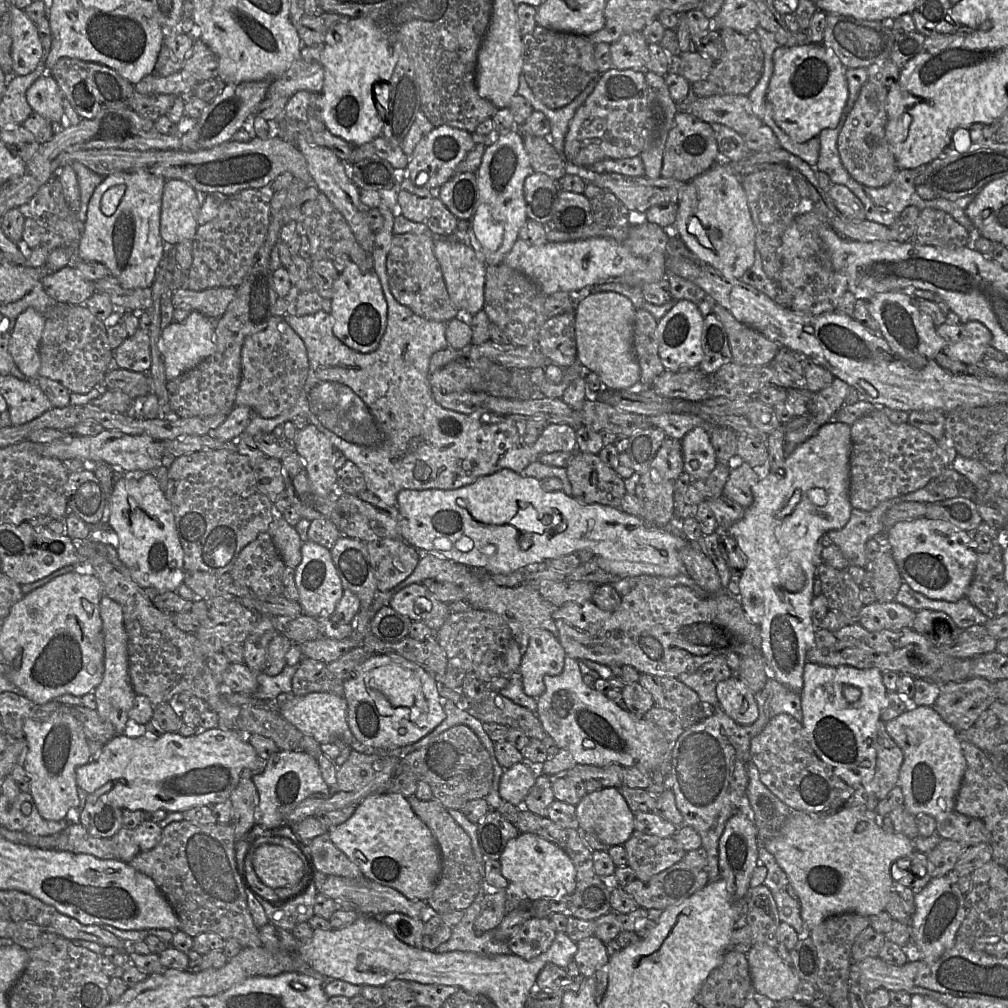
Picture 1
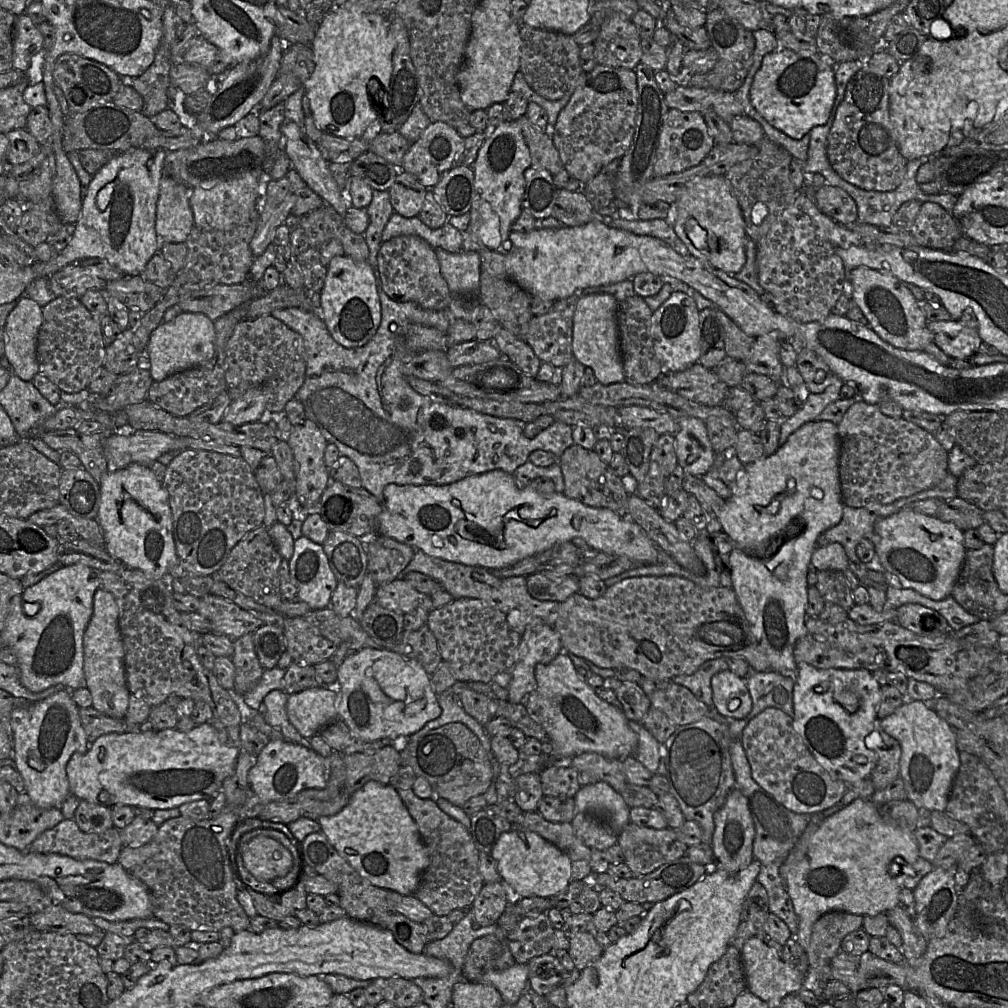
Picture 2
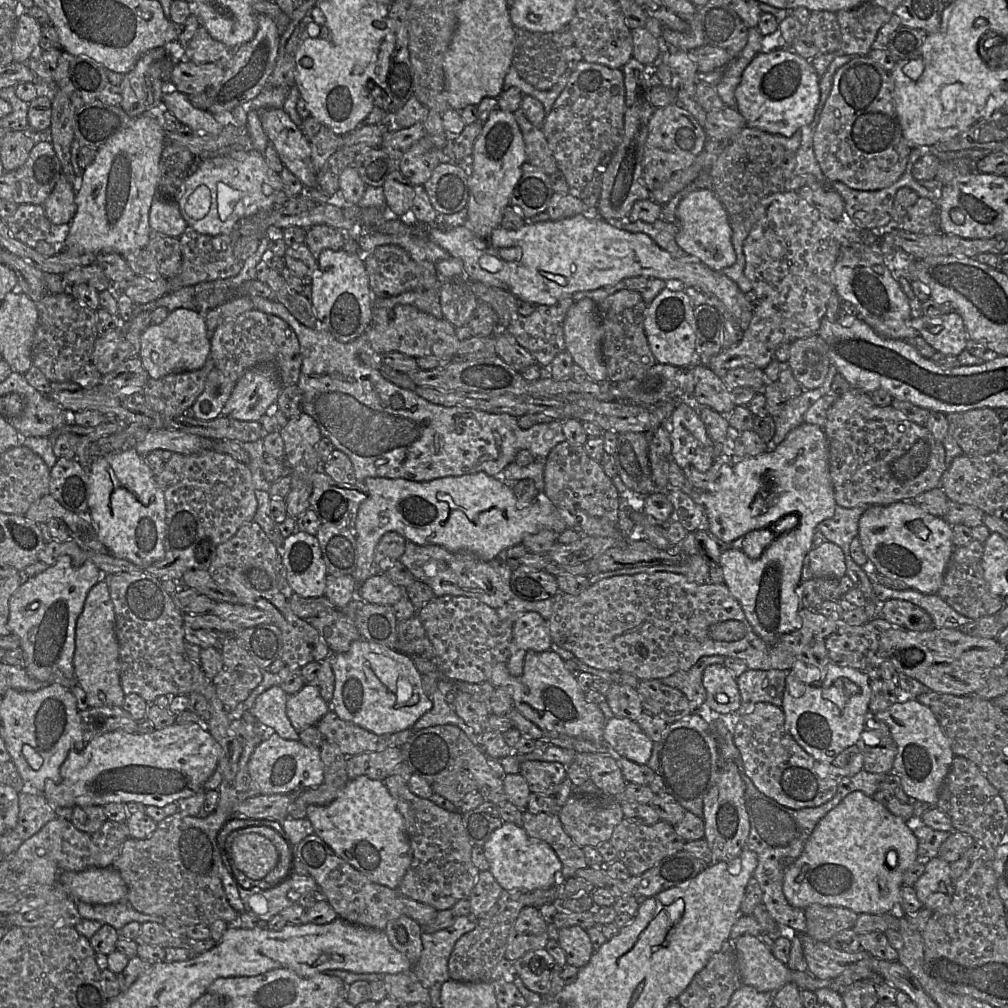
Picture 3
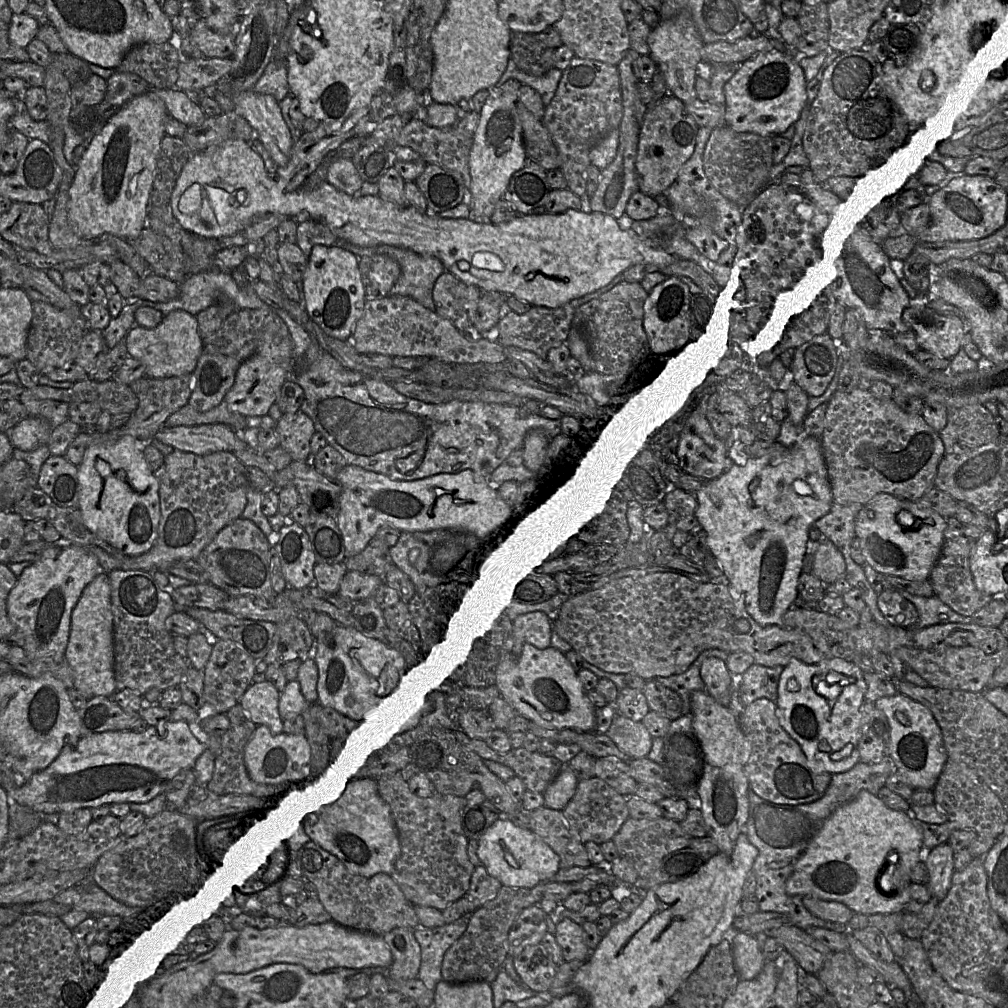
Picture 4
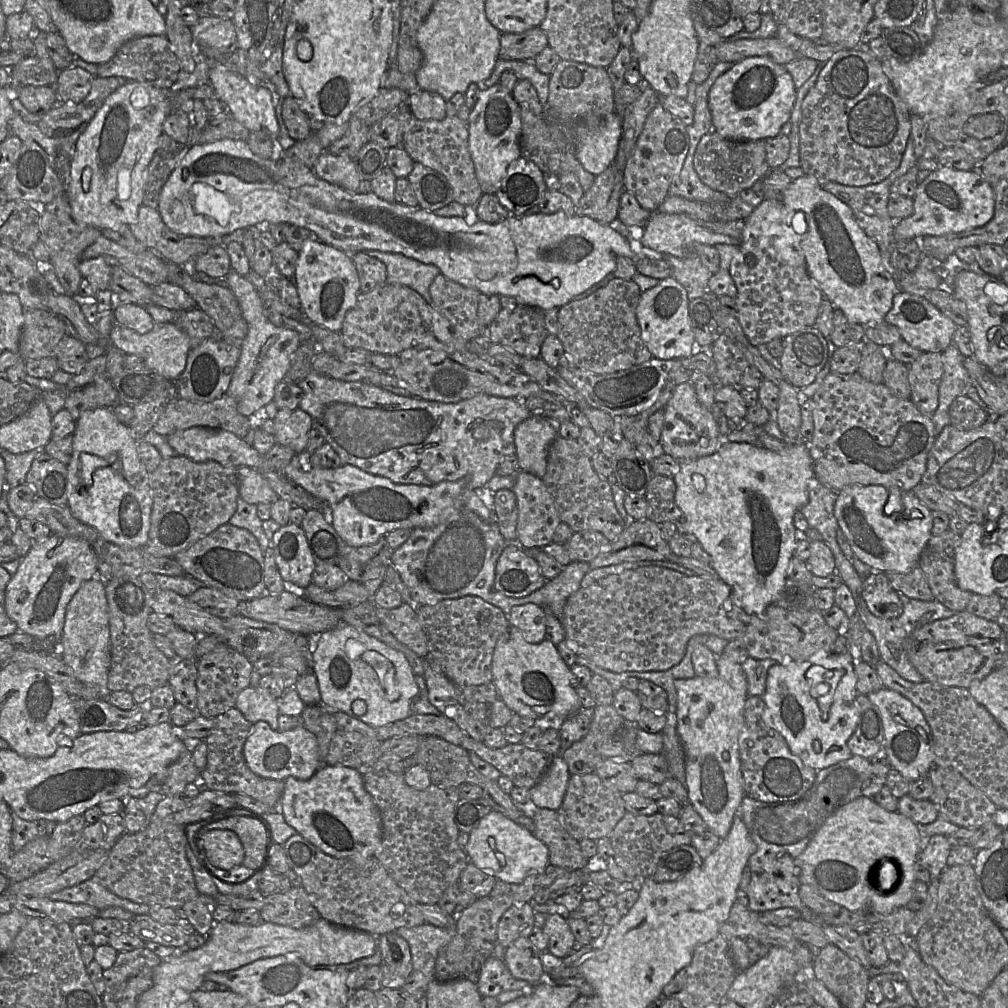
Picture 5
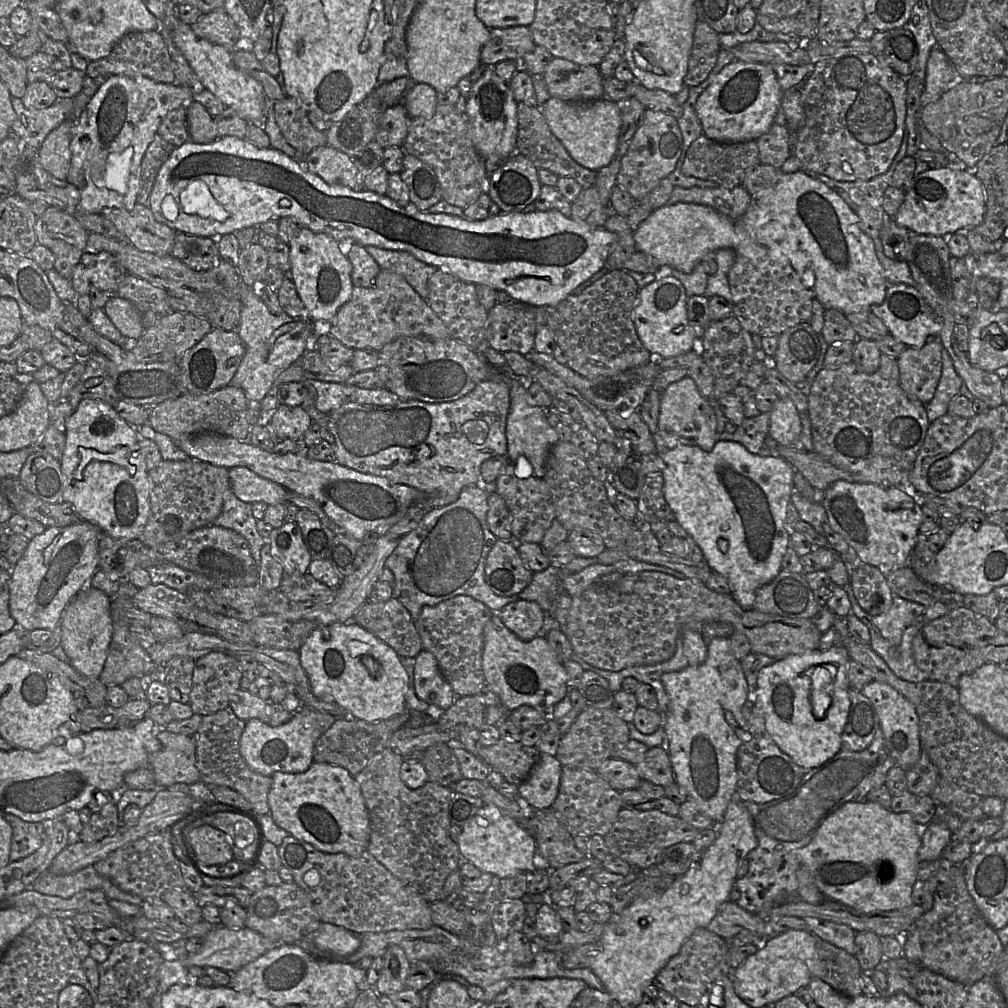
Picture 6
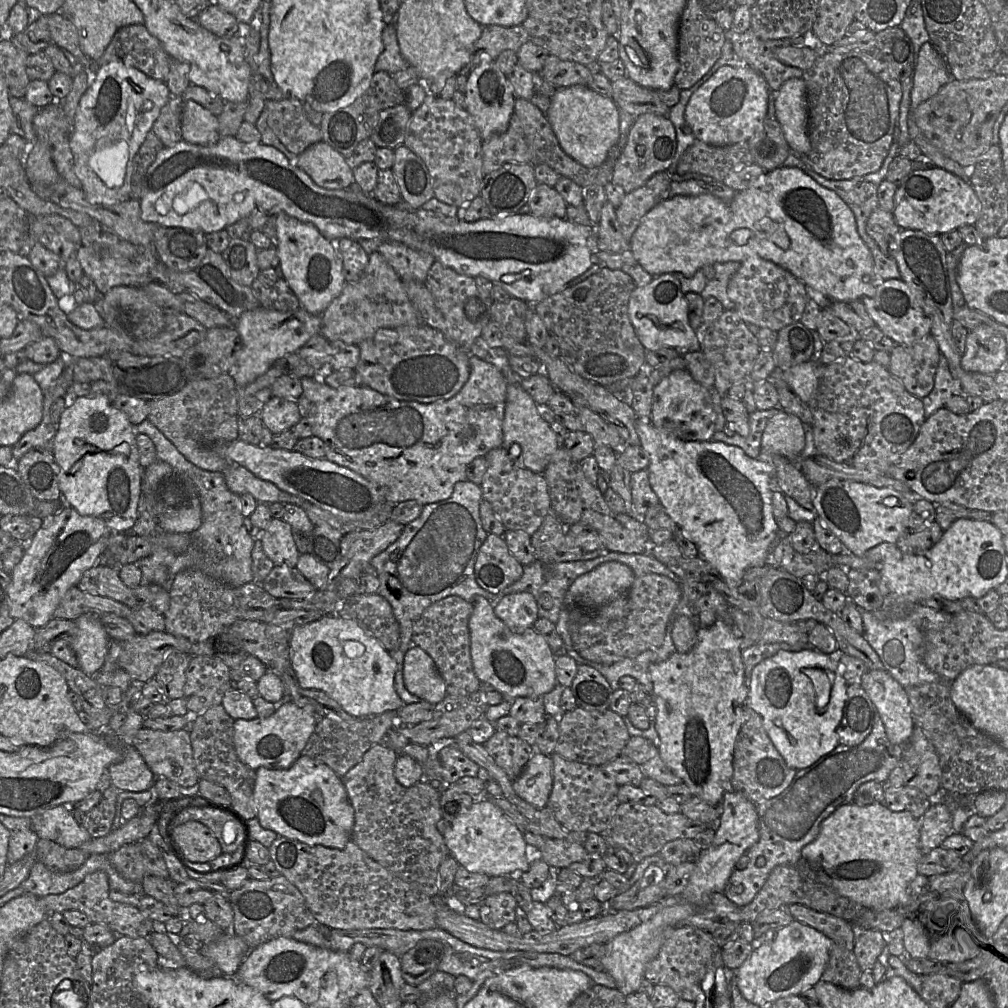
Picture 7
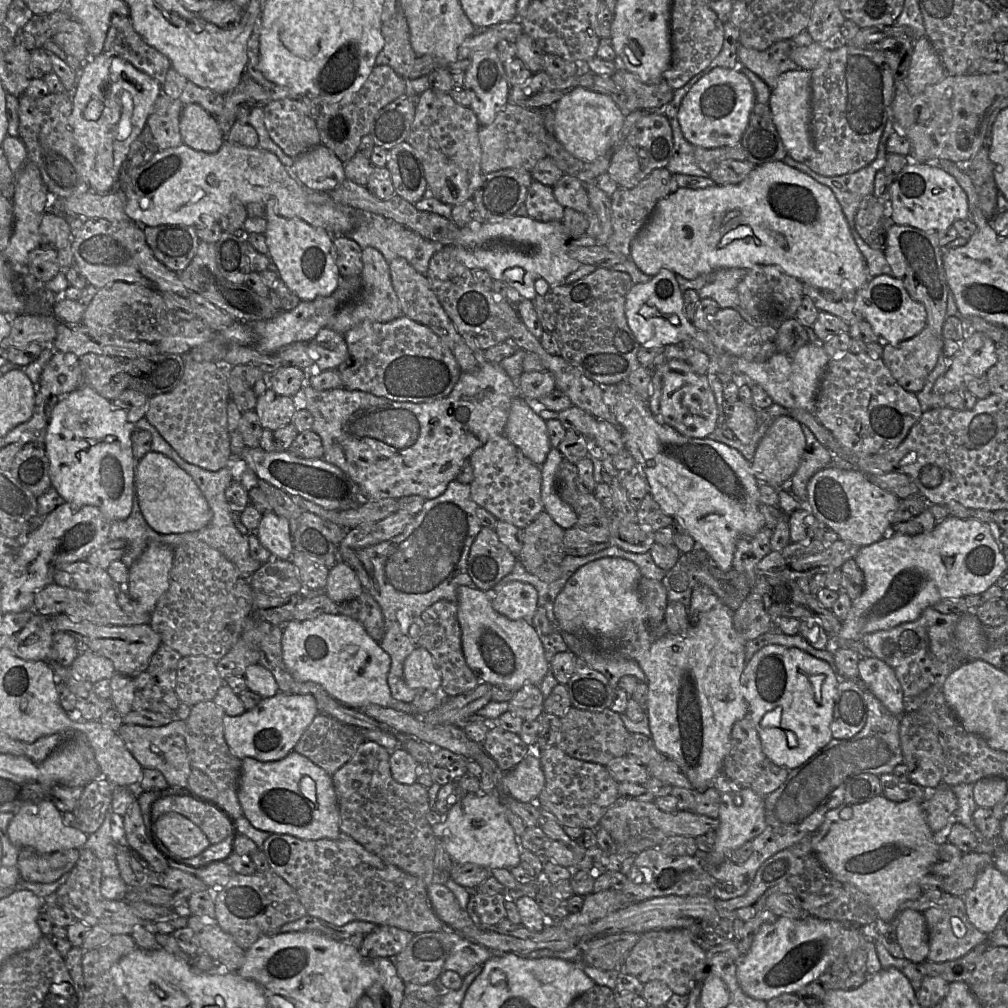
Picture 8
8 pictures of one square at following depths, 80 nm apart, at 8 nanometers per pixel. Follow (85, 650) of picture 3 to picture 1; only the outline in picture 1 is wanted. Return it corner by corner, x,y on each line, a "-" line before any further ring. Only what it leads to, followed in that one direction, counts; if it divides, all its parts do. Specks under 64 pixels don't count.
105,594
100,599
99,608
104,637
104,673
101,683
92,693
96,698
96,712
113,725
116,735
123,735
128,712
133,706
136,695
129,676
128,637
124,626
123,610
118,602

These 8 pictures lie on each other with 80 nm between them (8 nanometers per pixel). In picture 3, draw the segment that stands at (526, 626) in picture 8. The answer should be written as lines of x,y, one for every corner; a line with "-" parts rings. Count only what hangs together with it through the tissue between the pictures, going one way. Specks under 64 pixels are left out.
552,650
529,651
525,656
523,673
513,676
506,662
497,663
490,682
495,688
507,688
515,708
543,730
603,743
606,718
598,704
590,703
577,678
566,668
565,660

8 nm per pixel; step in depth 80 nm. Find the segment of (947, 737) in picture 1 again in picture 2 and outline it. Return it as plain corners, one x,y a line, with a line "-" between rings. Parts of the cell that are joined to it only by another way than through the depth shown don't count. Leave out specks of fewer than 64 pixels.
919,700
902,704
894,713
879,721
884,731
900,744
899,777
903,780
908,800
917,808
945,811
960,767
955,735
948,723
928,703

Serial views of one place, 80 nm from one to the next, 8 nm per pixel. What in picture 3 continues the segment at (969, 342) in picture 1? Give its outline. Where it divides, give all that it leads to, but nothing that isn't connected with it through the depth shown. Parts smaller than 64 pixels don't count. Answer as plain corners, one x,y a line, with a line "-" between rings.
955,312
936,317
920,315
911,323
919,336
939,353
958,356
966,349
969,335
963,318

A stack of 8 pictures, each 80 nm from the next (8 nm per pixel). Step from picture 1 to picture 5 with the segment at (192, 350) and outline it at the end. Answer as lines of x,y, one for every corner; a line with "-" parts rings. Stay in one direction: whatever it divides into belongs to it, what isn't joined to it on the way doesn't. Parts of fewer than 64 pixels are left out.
175,322
157,324
145,334
139,334
114,323
109,334
109,342
125,354
135,354
142,357
147,368
170,381
176,381
182,375
192,349
188,335

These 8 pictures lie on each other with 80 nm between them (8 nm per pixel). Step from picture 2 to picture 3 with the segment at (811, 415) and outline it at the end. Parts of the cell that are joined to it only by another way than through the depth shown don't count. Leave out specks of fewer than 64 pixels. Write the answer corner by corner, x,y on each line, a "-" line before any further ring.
834,365
830,366
827,377
817,389
803,390
802,394
794,399
789,399
784,410
775,418
776,432
771,446
778,446
787,435
804,423
804,415
807,410
821,397
831,393
831,387
837,369

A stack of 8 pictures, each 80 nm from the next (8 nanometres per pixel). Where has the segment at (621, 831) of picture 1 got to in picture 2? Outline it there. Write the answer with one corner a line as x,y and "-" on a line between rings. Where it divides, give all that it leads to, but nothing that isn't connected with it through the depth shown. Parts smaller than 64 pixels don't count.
596,783
581,786
576,795
575,810
605,816
610,826
619,833
630,822
630,807
621,794
608,783

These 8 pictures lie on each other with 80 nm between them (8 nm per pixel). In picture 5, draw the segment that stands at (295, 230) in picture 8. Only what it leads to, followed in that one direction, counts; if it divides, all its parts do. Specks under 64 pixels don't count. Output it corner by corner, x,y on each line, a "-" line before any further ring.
309,237
298,252
292,279
301,301
300,309
305,316
333,332
340,332
345,315
354,307
361,292
358,273
350,254
316,237

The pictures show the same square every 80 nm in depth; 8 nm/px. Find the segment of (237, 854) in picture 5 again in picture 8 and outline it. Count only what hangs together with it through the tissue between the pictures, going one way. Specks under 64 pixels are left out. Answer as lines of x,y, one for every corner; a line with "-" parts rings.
175,812
165,813
156,820
153,835
160,845
182,859
194,858
211,845
196,824

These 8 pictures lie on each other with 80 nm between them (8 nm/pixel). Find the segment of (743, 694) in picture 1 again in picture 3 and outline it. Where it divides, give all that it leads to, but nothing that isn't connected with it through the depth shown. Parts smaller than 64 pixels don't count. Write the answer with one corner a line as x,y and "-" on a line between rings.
712,664
703,672
703,685
707,692
706,704
719,714
737,711
741,696
736,678
722,664

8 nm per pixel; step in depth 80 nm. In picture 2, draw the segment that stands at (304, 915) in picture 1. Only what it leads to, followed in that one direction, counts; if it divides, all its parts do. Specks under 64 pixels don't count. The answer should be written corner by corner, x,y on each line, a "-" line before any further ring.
302,882
289,891
273,895
262,894
251,889
248,889
248,892
257,914
276,922
287,916
294,916
297,911
307,908
307,892

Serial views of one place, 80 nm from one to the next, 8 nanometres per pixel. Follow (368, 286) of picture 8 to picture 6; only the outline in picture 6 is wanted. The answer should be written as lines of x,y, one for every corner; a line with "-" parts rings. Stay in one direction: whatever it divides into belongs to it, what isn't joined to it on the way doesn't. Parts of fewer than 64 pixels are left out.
381,269
369,287
354,286
350,299
329,323
328,334
352,349
371,348
377,352
401,336
446,339
450,334
443,321
405,279
390,270

